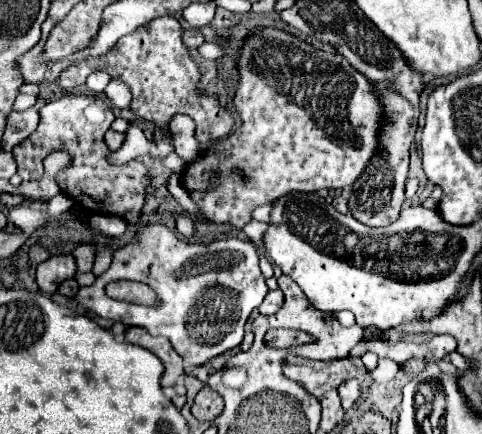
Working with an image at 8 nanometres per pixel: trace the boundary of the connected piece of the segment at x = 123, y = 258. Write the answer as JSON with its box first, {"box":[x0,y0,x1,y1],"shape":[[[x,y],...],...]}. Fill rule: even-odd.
{"box":[78,224,268,366],"shape":[[[150,224],[142,228],[134,244],[126,244],[124,248],[114,252],[108,272],[98,276],[92,286],[78,290],[78,302],[106,320],[114,320],[114,322],[120,320],[130,326],[142,326],[152,336],[166,336],[188,366],[198,366],[226,350],[240,346],[244,336],[244,324],[252,314],[252,310],[262,304],[266,292],[268,292],[268,286],[258,266],[258,254],[256,254],[254,242],[240,240],[240,238],[226,238],[210,244],[188,244],[176,238],[174,232],[170,232],[166,226]],[[112,280],[130,280],[130,282],[148,284],[156,290],[162,304],[158,308],[150,308],[150,306],[138,306],[138,304],[128,304],[128,302],[108,298],[104,288]]]}

